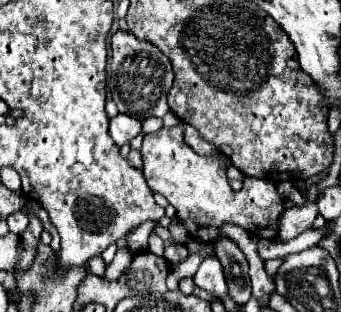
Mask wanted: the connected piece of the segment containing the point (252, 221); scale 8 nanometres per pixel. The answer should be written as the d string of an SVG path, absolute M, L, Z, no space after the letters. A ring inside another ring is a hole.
M183 123L161 127L157 133L143 137L143 175L153 193L161 193L177 211L177 219L189 235L201 243L215 243L223 237L223 225L239 225L255 237L275 239L279 217L285 209L272 181L246 176L243 187L233 191L225 165L217 157L201 157L183 141ZM263 205L263 207L257 207Z

